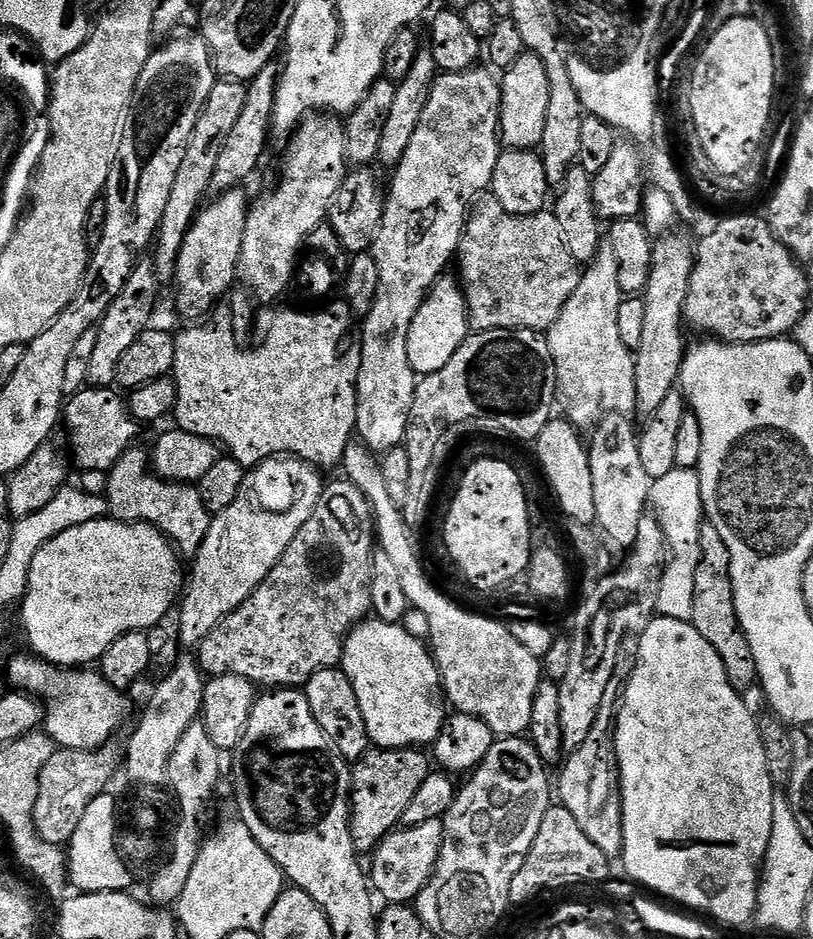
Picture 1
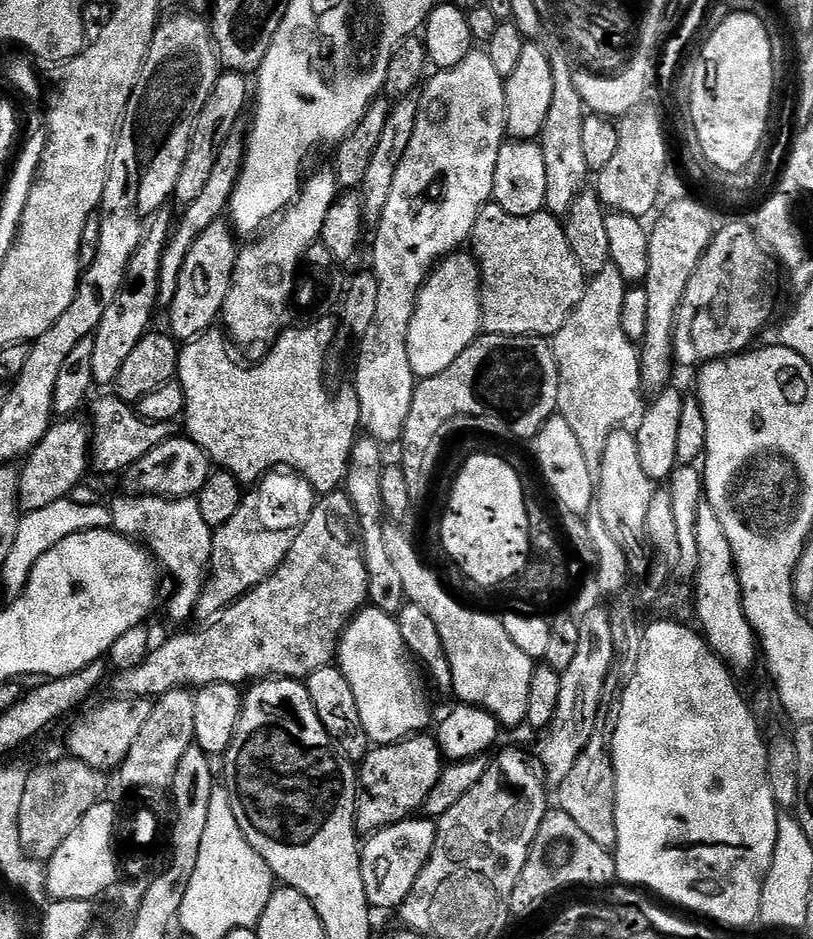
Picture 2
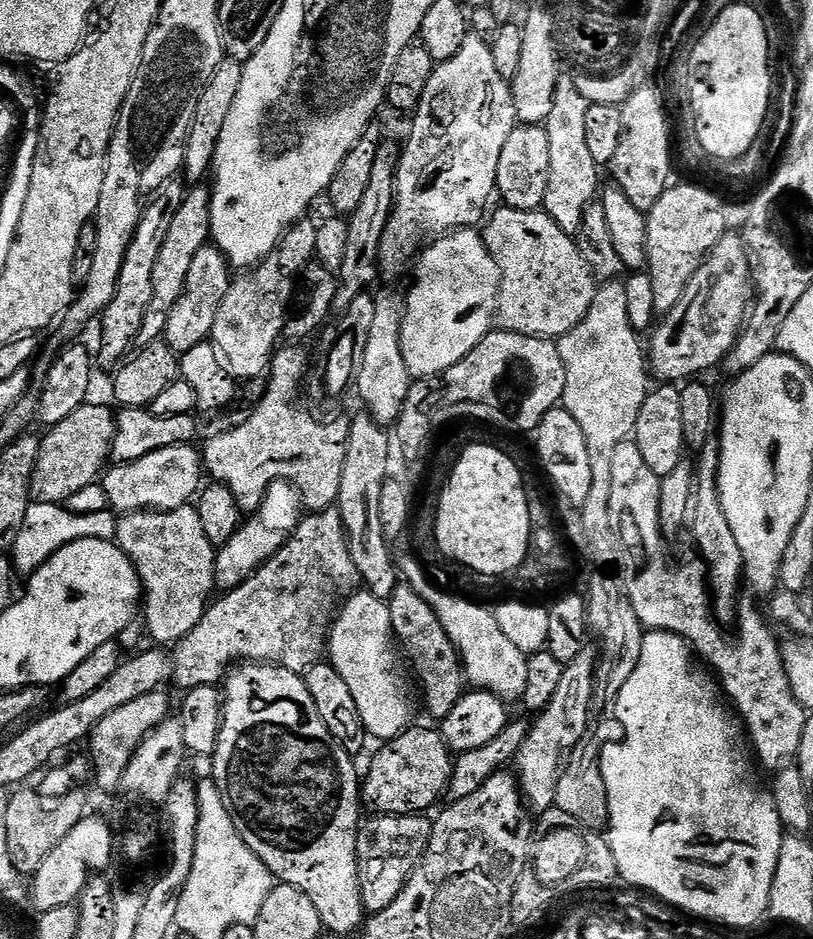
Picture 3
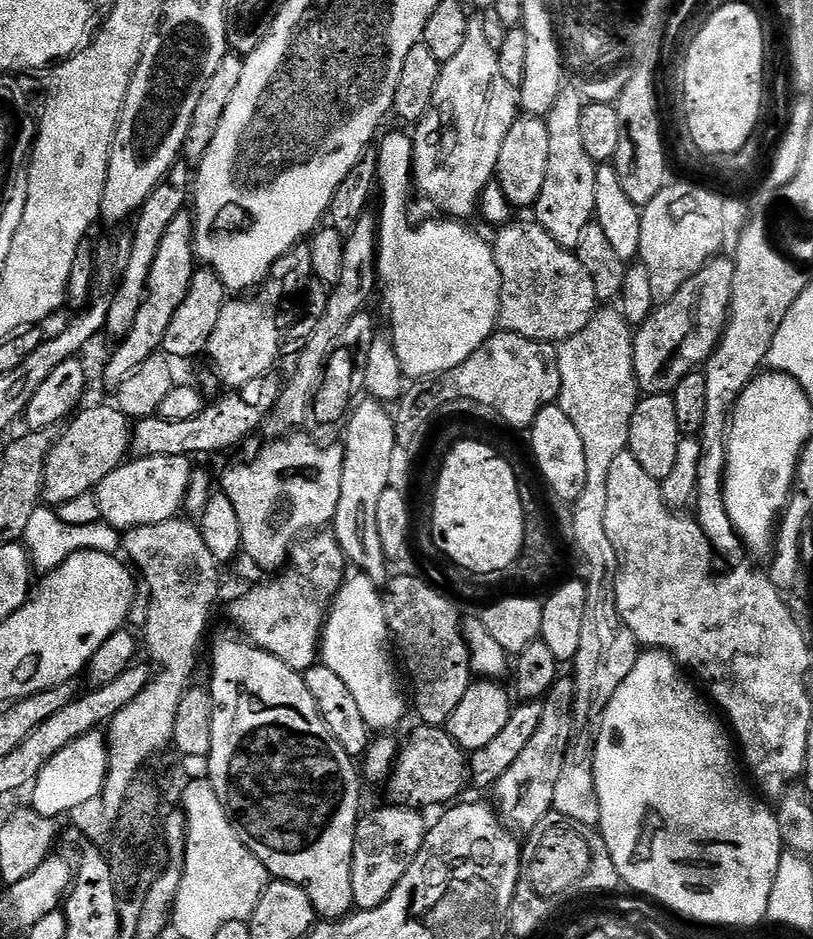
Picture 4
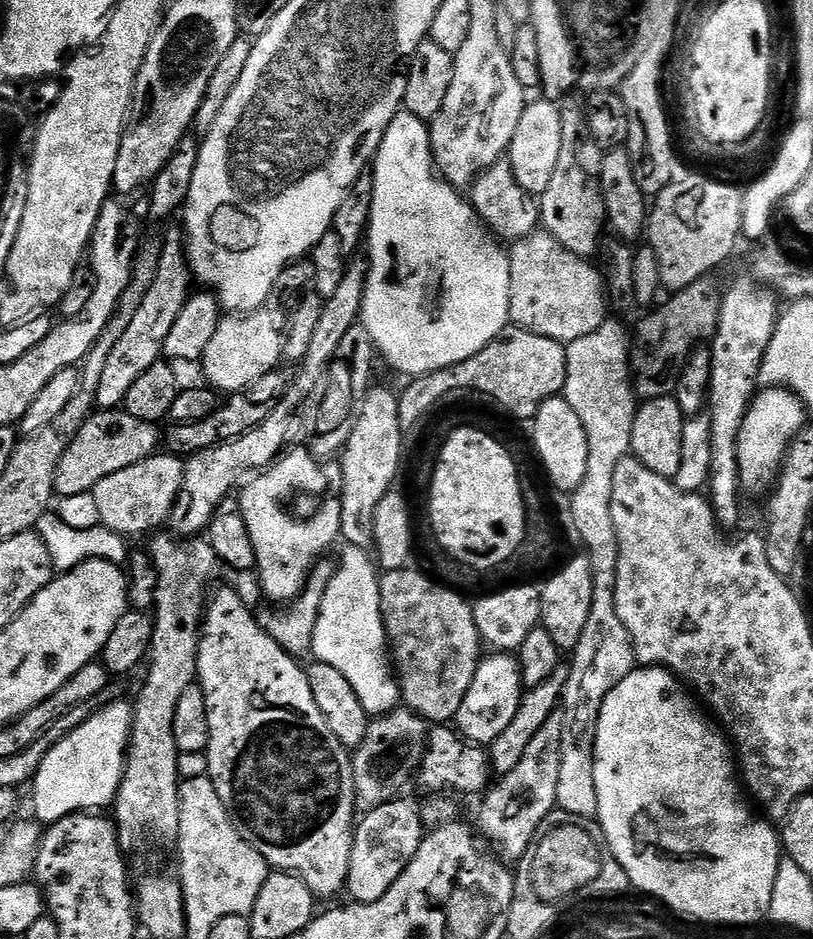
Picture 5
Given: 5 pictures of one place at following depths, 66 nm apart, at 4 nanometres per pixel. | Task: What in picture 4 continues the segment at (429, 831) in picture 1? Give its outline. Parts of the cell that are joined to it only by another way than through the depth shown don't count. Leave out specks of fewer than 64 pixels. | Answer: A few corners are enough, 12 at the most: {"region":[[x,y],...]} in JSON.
{"region":[[387,806],[356,825],[357,909],[382,906],[422,850],[426,823]]}

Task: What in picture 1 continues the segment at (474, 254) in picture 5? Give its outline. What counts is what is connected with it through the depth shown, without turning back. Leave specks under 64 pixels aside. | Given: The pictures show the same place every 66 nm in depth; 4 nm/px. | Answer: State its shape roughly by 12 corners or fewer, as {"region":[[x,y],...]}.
{"region":[[445,274],[410,322],[410,366],[442,370],[469,335],[464,289]]}

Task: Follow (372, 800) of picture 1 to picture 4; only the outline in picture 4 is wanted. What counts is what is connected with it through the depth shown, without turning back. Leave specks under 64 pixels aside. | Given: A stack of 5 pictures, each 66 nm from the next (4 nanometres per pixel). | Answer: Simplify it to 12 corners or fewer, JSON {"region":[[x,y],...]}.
{"region":[[421,723],[386,781],[393,805],[451,805],[470,756],[447,727]]}

